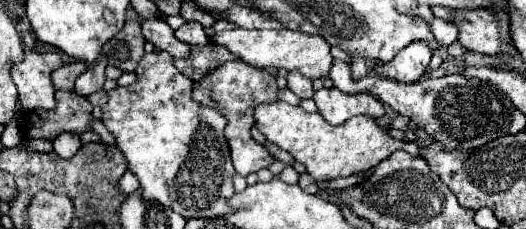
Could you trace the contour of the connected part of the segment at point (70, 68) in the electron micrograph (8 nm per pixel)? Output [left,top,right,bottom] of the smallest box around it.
[51,62,87,90]

